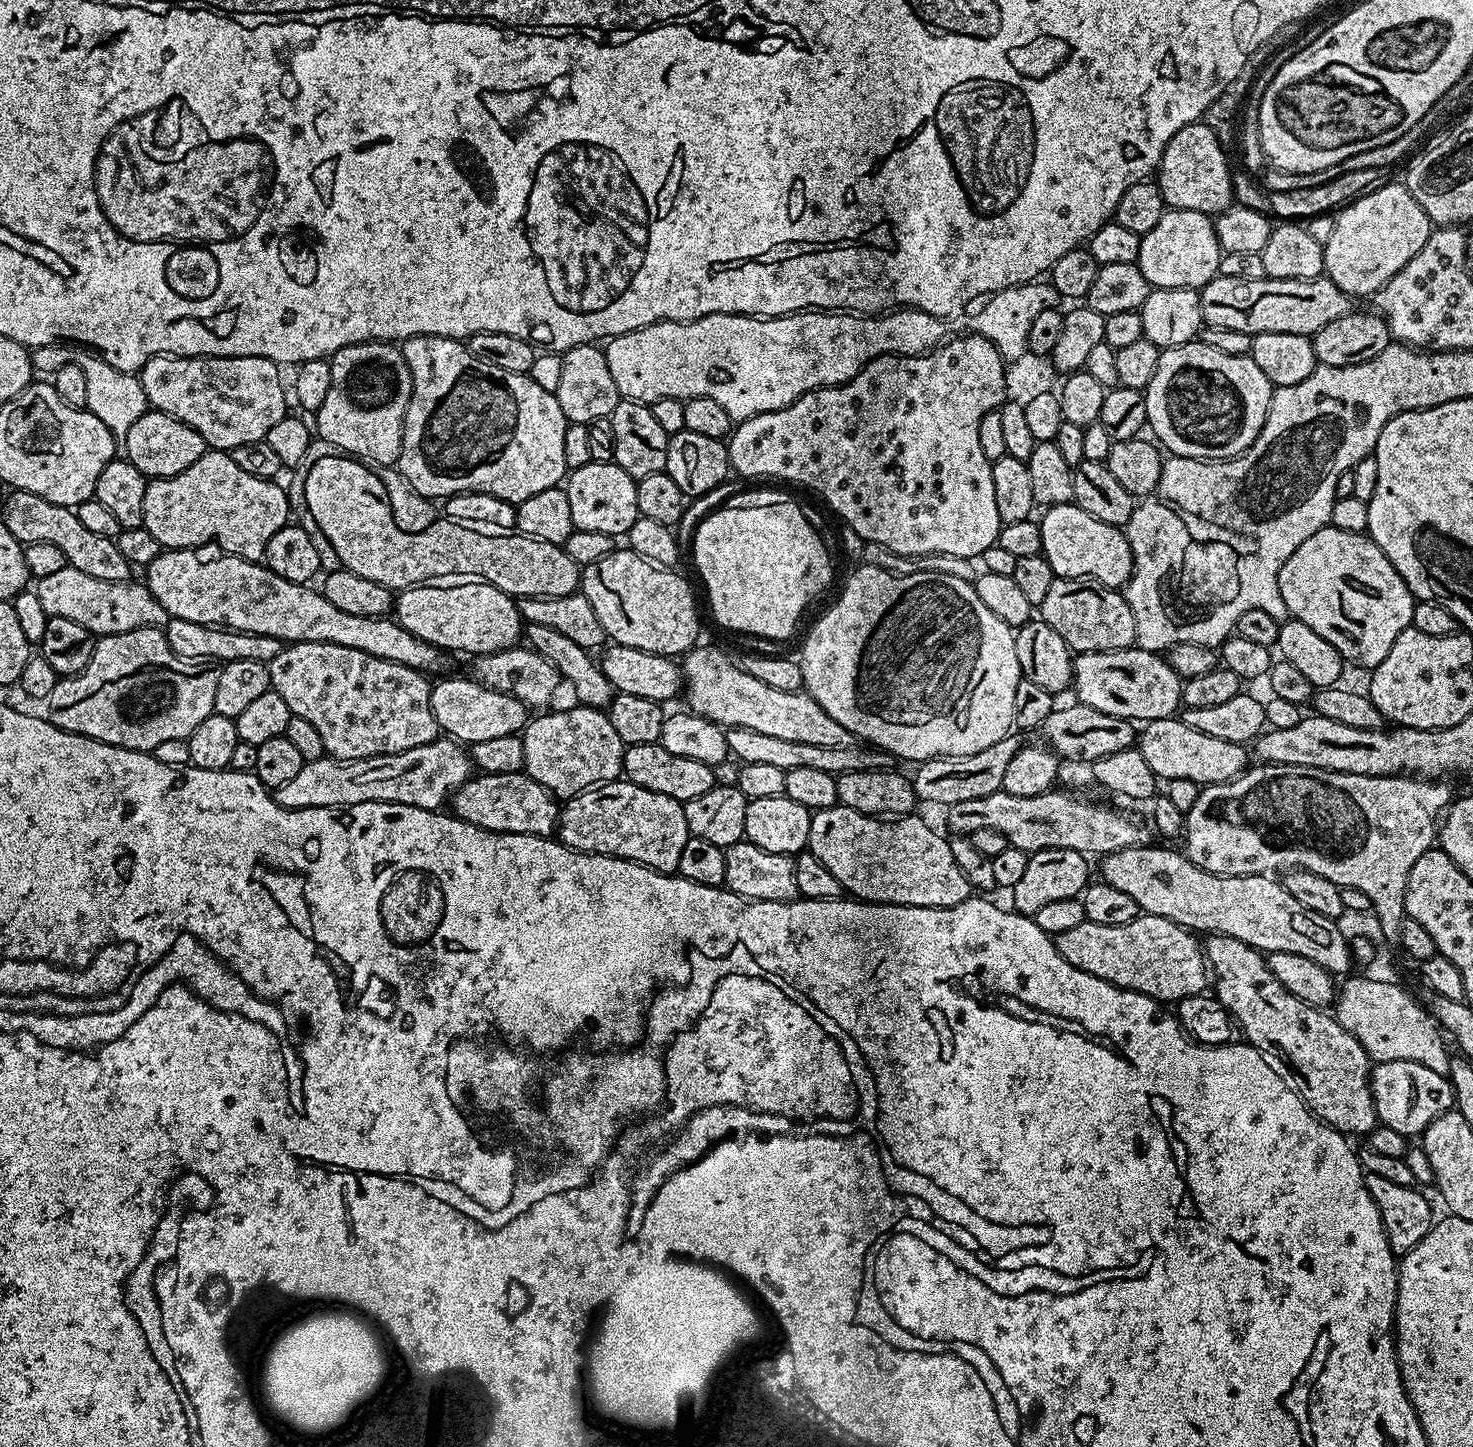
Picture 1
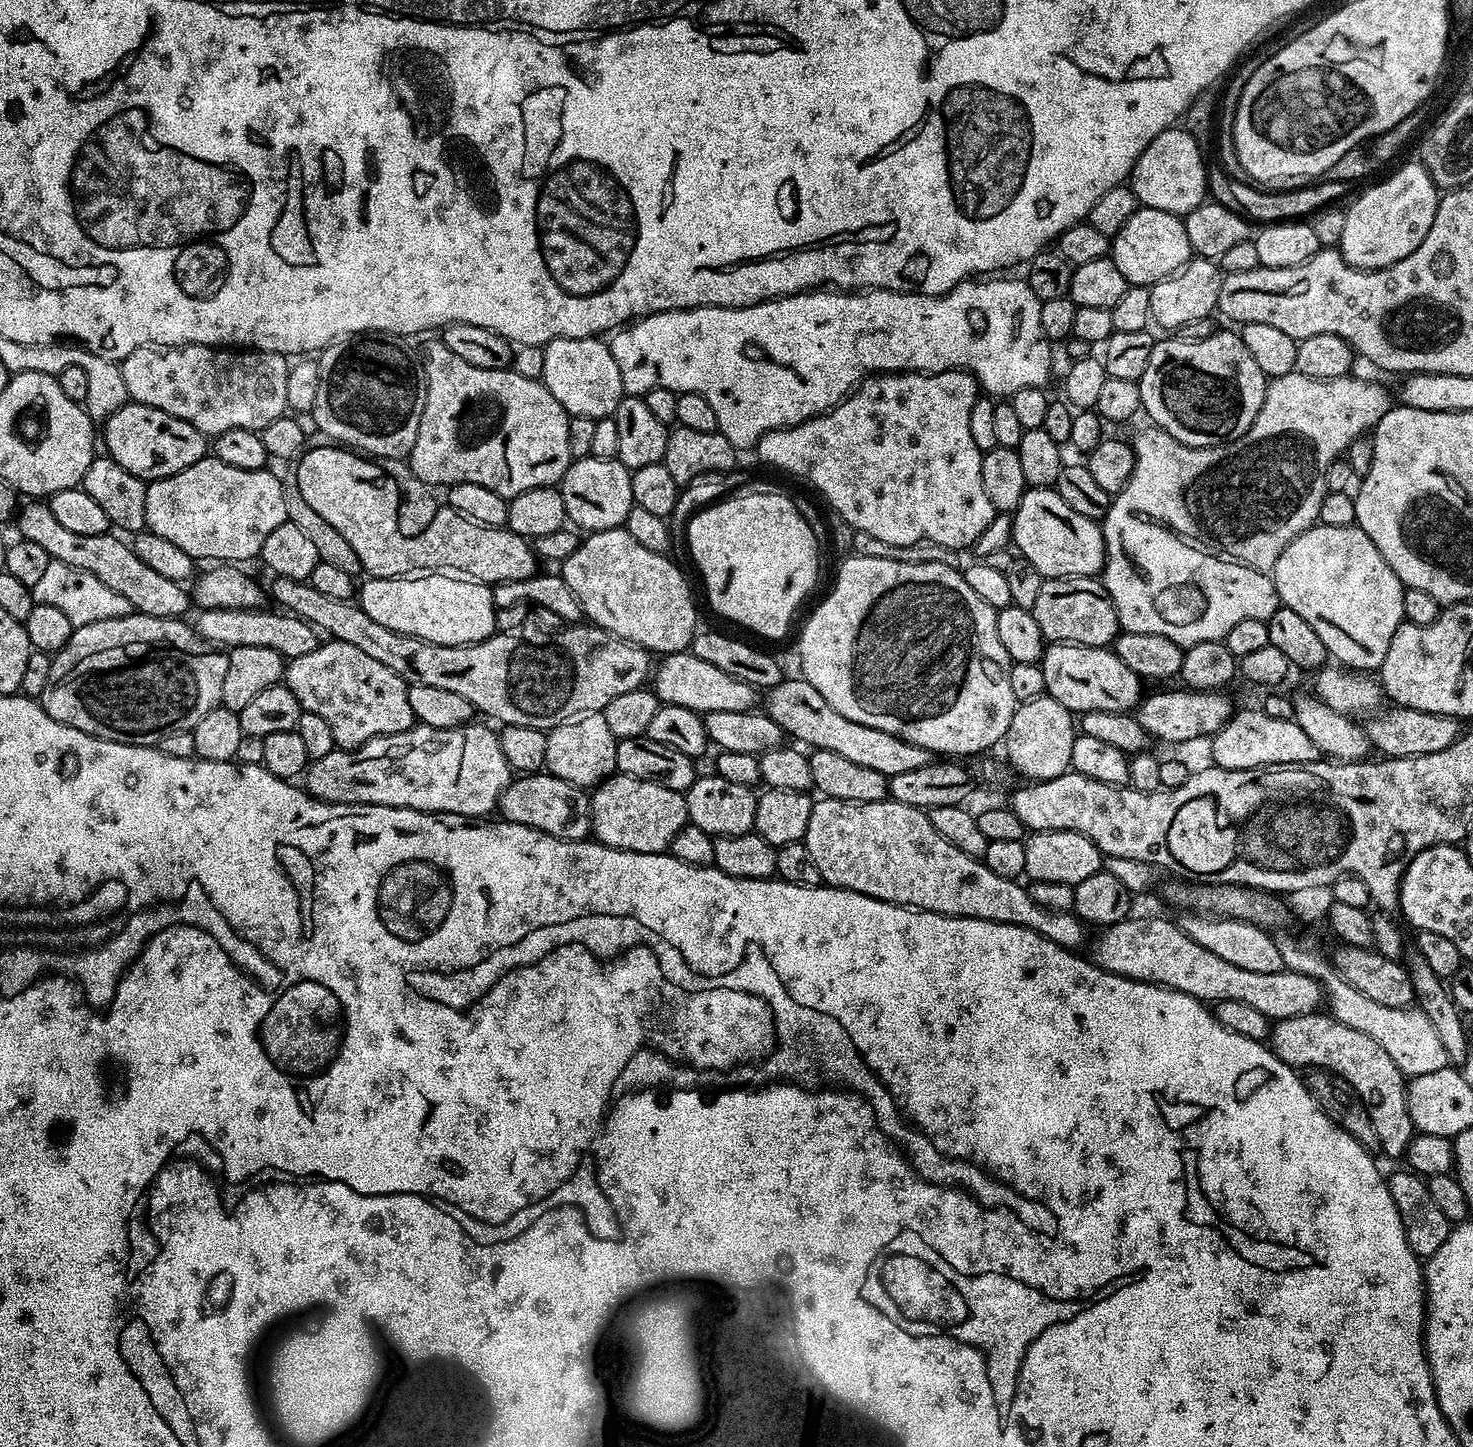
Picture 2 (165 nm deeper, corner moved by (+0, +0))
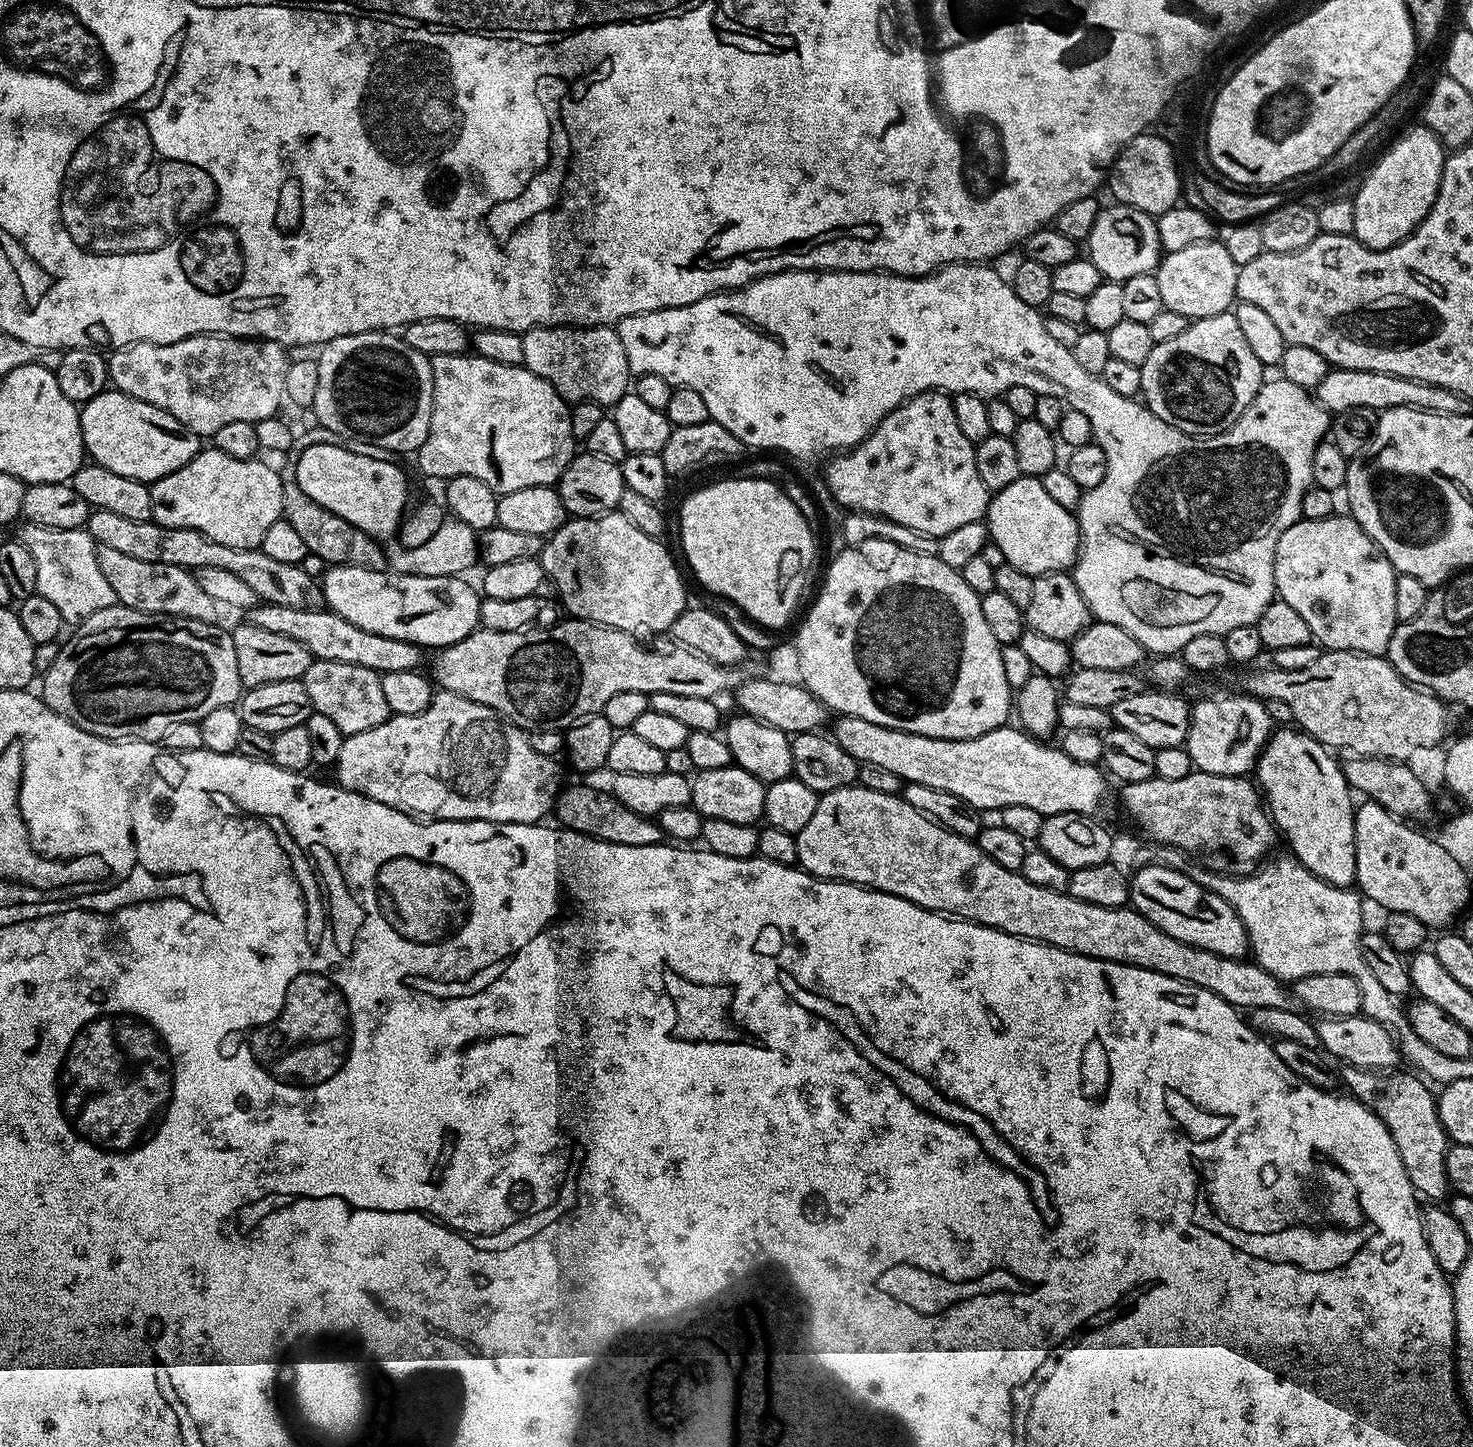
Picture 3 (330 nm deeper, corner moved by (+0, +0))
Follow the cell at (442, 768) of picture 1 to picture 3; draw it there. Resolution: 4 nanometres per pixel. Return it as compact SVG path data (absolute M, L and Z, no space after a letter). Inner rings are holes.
M437 691L432 701L428 703L428 709L418 714L406 714L405 716L389 715L386 722L374 726L370 730L362 730L362 734L345 736L342 742L342 751L334 765L335 779L341 788L349 788L351 792L357 792L368 796L372 800L382 802L386 806L396 808L399 812L415 814L420 818L439 818L442 820L485 820L495 824L534 824L545 819L544 815L553 811L558 793L561 791L560 772L556 769L557 761L546 754L538 754L534 746L528 741L529 733L519 724L504 719L499 712L492 708L482 706L470 698L462 698L453 692Z

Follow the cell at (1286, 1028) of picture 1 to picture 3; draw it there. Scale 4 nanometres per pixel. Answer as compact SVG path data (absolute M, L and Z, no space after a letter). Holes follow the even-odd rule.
M1348 1066L1343 1070L1344 1080L1349 1088L1347 1091L1361 1104L1367 1104L1390 1130L1394 1146L1398 1146L1402 1166L1406 1166L1406 1174L1417 1193L1421 1197L1429 1196L1432 1199L1429 1201L1432 1202L1443 1201L1450 1192L1446 1174L1446 1154L1450 1141L1436 1109L1437 1097L1427 1088L1429 1085L1411 1071L1392 1070L1387 1074L1377 1075L1375 1071L1366 1068Z

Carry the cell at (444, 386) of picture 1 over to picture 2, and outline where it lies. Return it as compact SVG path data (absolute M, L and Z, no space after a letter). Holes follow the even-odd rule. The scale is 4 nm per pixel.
M440 338L422 348L422 359L426 374L426 406L422 410L422 422L418 422L418 438L414 438L410 467L423 484L486 486L486 490L494 490L494 494L505 498L526 490L559 485L574 459L568 437L570 417L540 380L522 378L522 374L507 368L482 370L482 366L470 366L470 362L458 358Z

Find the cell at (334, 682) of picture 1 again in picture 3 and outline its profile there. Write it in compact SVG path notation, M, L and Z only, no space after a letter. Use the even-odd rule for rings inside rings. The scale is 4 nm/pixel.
M313 659L302 679L306 694L310 694L312 711L326 714L326 718L333 720L334 726L338 726L338 730L342 730L345 737L362 734L362 730L370 730L388 720L390 713L386 698L382 698L380 677L381 673L366 666Z

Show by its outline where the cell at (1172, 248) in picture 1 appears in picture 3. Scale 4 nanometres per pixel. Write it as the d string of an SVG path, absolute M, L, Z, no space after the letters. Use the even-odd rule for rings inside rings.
M1119 202L1101 207L1098 218L1094 222L1094 230L1090 230L1086 241L1087 259L1098 266L1105 280L1123 282L1138 274L1155 273L1162 259L1162 249L1158 238L1156 220L1137 208Z

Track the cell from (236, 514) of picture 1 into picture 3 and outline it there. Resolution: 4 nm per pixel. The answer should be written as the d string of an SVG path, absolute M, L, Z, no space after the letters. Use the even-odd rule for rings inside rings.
M208 446L200 451L186 466L166 474L151 485L152 520L167 528L189 528L198 530L208 539L222 546L235 548L259 548L262 538L266 538L266 530L274 526L276 520L284 514L284 495L280 472L270 465L263 464L260 458L243 460L230 458L230 454L222 454L222 450Z

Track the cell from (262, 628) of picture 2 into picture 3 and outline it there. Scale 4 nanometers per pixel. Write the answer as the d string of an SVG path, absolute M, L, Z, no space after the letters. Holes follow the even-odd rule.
M261 603L257 607L247 609L246 620L254 626L262 626L262 630L271 630L274 634L286 634L286 638L294 638L294 642L302 642L302 646L306 646L306 650L318 660L350 662L372 668L381 674L394 670L416 670L421 667L422 652L417 645L407 644L404 640L370 634L346 622L346 618L342 618L337 612L325 610L320 606L291 608Z

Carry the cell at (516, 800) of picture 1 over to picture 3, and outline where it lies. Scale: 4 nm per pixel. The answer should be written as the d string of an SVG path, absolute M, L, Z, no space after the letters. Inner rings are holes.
M568 788L557 795L554 816L559 823L572 832L582 832L585 836L594 836L611 844L622 846L650 846L662 840L659 823L647 816L639 816L634 810L622 806L615 796L596 788Z

